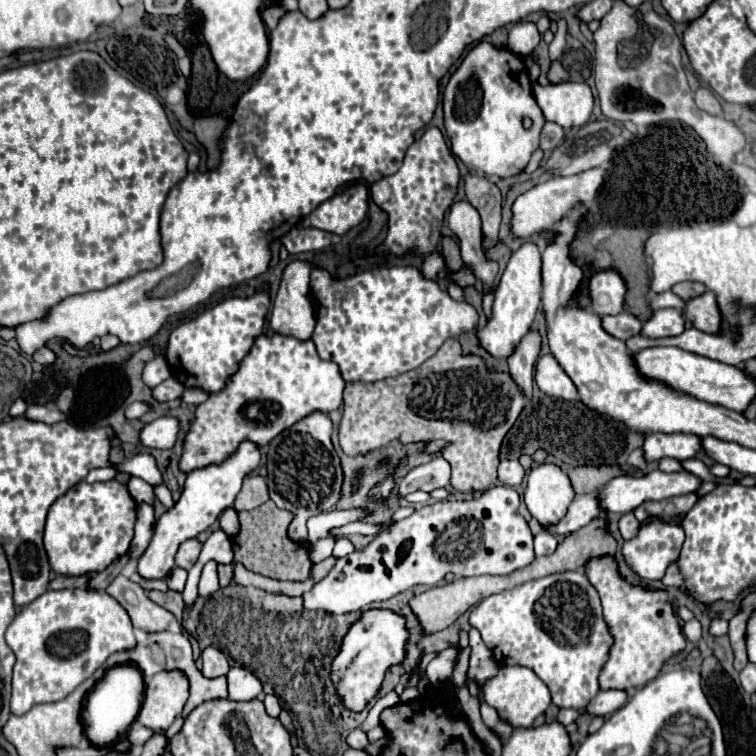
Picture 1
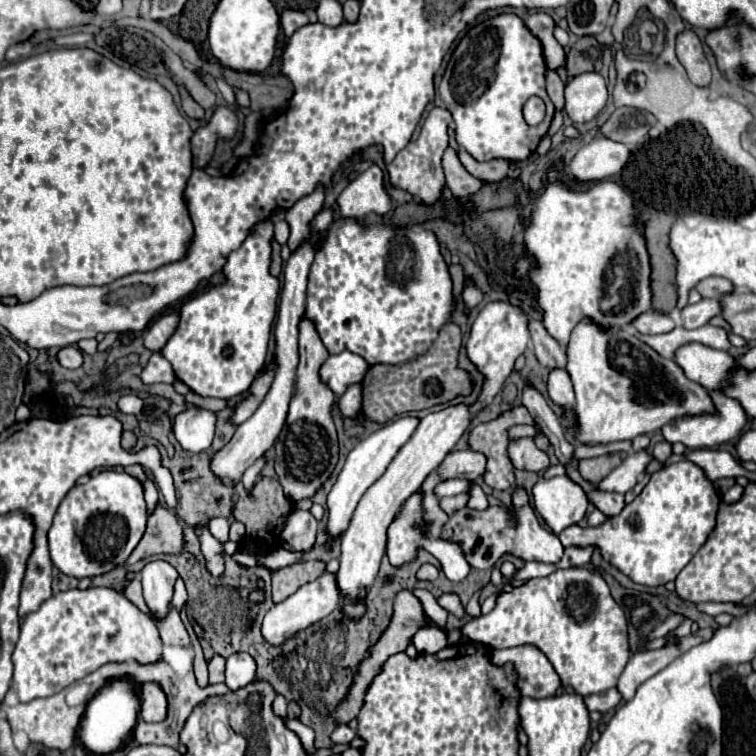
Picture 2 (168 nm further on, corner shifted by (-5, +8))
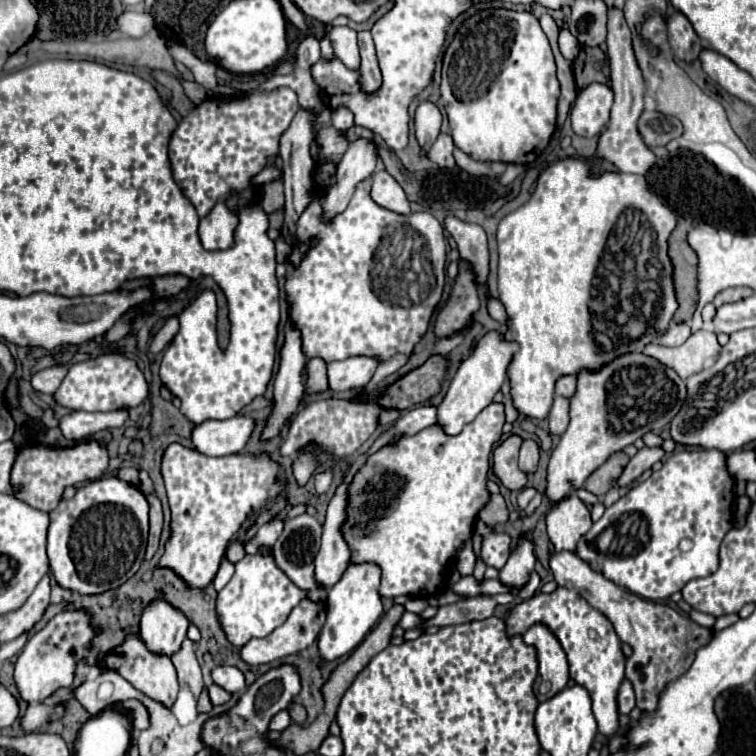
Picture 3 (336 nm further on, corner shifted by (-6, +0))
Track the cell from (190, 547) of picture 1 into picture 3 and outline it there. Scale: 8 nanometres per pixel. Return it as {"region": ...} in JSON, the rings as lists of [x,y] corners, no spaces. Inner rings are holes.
{"region":[[[146,494],[146,500],[150,504],[150,536],[148,536],[148,548],[146,548],[146,558],[152,558],[154,552],[158,550],[160,534],[162,534],[162,524],[164,524],[164,514],[162,514],[162,504],[154,494]]]}

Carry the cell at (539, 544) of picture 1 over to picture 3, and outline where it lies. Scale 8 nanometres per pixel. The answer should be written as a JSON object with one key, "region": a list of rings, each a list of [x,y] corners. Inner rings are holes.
{"region":[[[708,448],[708,450],[682,450],[672,452],[658,472],[652,472],[648,480],[630,488],[626,496],[614,502],[598,522],[588,530],[586,536],[578,542],[576,554],[596,572],[604,574],[614,584],[646,598],[646,600],[664,600],[674,592],[680,592],[690,580],[710,576],[718,570],[718,548],[724,538],[724,514],[726,514],[726,532],[732,528],[732,492],[734,480],[726,468],[726,452]]]}

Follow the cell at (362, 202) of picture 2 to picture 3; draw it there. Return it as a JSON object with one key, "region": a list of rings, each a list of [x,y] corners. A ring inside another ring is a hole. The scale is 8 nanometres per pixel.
{"region":[[[384,170],[374,172],[372,176],[372,198],[376,204],[398,212],[398,214],[410,214],[410,202],[402,190],[402,186]]]}

